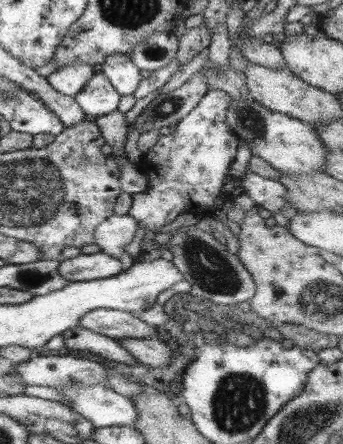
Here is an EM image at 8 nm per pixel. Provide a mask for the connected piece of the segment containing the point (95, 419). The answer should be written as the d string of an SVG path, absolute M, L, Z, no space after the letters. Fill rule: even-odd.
M64 385L64 388L57 388L58 392L66 398L68 406L74 412L81 414L92 422L95 427L107 426L134 426L136 424L136 417L138 417L138 410L134 406L134 400L130 397L125 397L115 392L111 387L104 387L104 385Z

